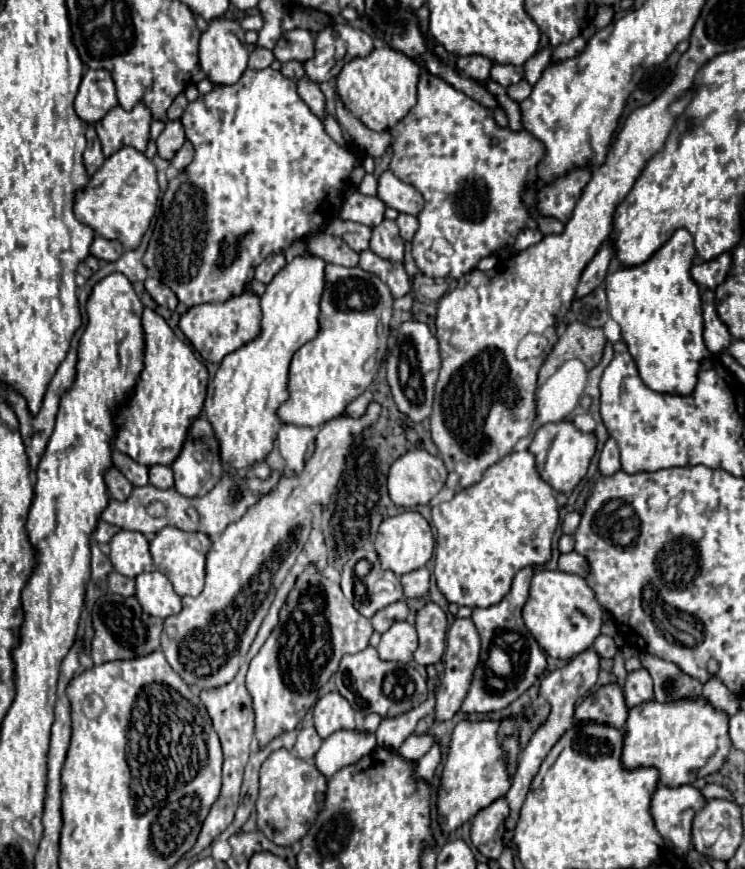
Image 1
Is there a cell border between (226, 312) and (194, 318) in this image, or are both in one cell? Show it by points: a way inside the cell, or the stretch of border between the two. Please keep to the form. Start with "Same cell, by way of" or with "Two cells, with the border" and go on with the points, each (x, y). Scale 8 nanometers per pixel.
Same cell, by way of (212, 316)

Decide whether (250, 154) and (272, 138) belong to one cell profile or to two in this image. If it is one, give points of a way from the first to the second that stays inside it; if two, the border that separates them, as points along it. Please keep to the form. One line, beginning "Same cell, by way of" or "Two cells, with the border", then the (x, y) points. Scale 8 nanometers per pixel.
Same cell, by way of (262, 150)

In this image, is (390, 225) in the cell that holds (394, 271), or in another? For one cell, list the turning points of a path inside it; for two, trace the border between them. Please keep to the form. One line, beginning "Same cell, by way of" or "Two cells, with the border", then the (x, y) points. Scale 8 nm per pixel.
Two cells, with the border (369, 249), (373, 250), (374, 254), (377, 254), (378, 256), (380, 256), (380, 258), (403, 262)

